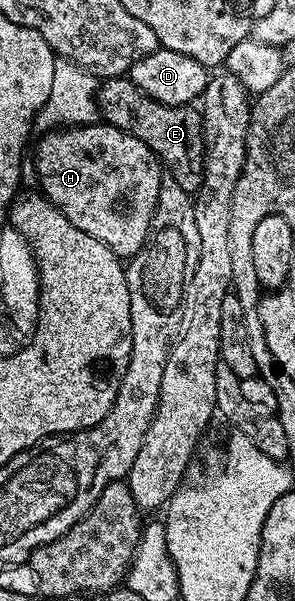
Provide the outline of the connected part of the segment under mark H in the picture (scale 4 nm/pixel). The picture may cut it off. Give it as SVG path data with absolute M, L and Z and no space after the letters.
M106 123L63 127L58 131L44 133L38 139L40 141L39 146L35 149L35 173L39 176L40 186L38 185L38 188L43 196L49 198L61 210L65 215L65 219L69 219L69 223L73 223L73 227L85 231L85 235L93 235L93 239L101 239L101 243L105 243L105 247L109 247L120 259L130 259L135 254L140 253L147 243L147 236L151 233L151 220L155 217L159 187L164 179L164 174L161 172L161 162L156 157L155 152L149 147L145 147L145 143L141 143L141 139L137 139L133 135L129 135L125 131Z

